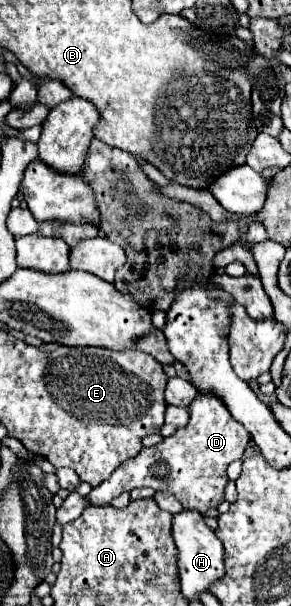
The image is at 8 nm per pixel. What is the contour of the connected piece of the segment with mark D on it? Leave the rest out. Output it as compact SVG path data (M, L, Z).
M198 395L190 405L190 421L186 427L150 449L144 447L136 459L120 465L108 481L92 489L88 499L92 499L92 505L108 505L122 491L152 487L154 491L176 495L184 509L194 509L204 515L208 509L218 507L224 501L224 487L228 483L226 467L244 455L248 441L248 431L224 411L224 403L212 399L212 395Z

